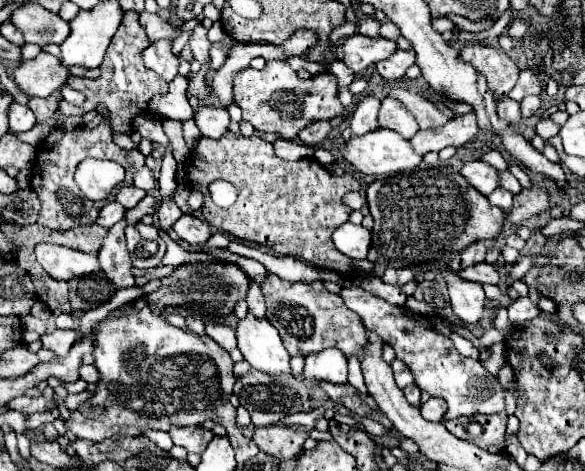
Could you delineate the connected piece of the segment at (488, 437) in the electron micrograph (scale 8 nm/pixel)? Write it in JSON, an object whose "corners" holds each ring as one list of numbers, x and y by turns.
{"corners":[[500,412,500,414,492,414,492,416,480,414,480,418,464,418,462,416,462,418,448,420,444,426,456,438,472,442,492,454,500,454,506,448,506,442,504,442,506,420,508,420,506,412]]}

